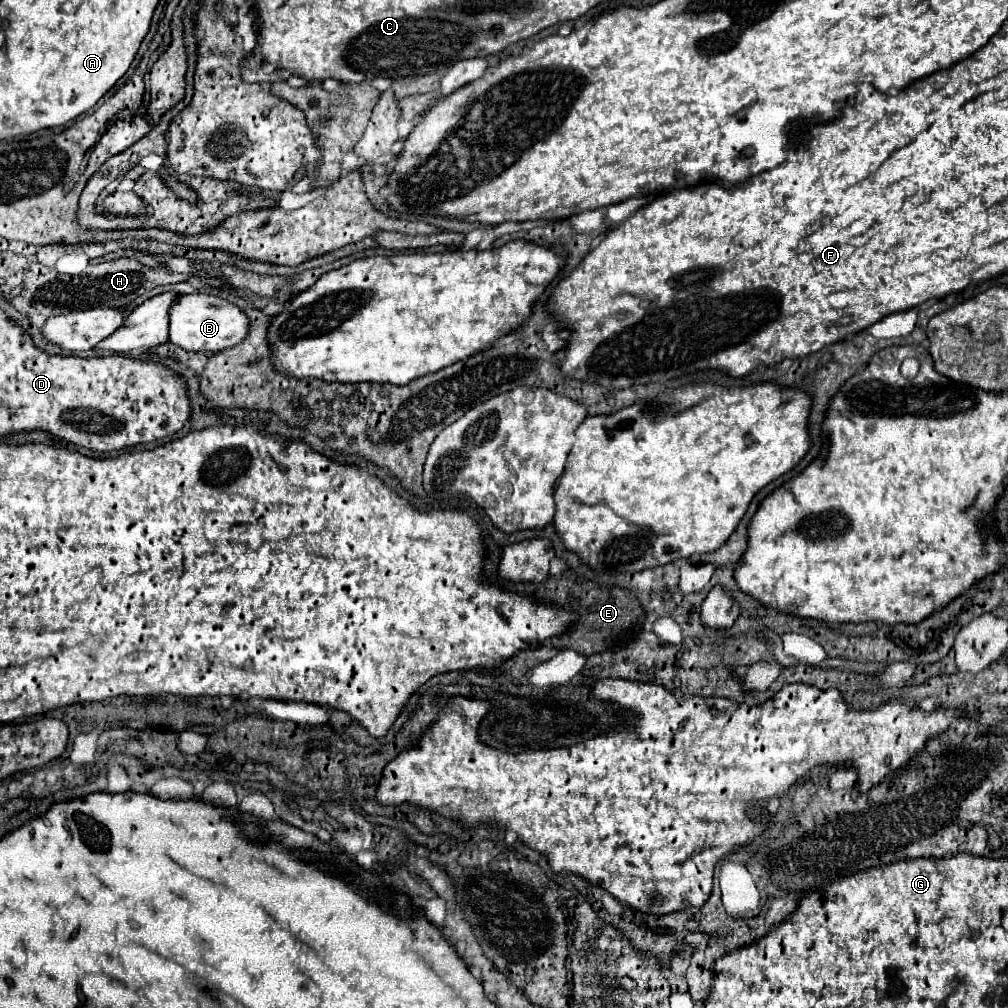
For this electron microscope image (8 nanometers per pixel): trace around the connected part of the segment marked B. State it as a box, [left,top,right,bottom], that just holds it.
[170,294,250,352]

